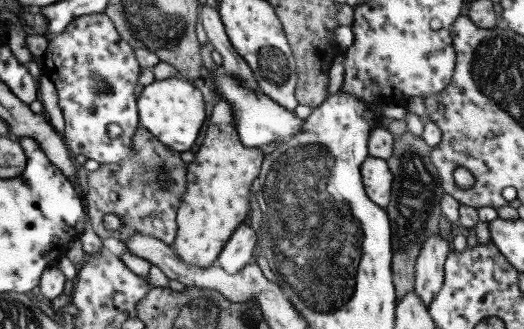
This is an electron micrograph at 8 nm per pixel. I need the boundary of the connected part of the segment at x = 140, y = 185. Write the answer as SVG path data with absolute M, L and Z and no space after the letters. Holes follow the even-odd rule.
M143 127L137 128L131 138L133 157L121 163L103 163L99 168L84 175L84 205L87 219L95 235L107 237L110 233L104 229L101 218L107 214L115 214L126 225L141 235L153 236L170 245L177 235L175 224L176 209L179 207L185 189L187 164L180 159L180 153L165 149L162 143ZM162 168L172 181L166 188L160 188L156 169Z

